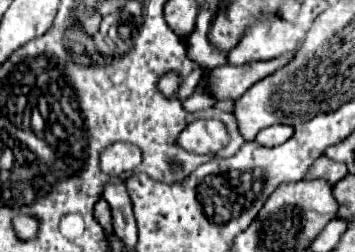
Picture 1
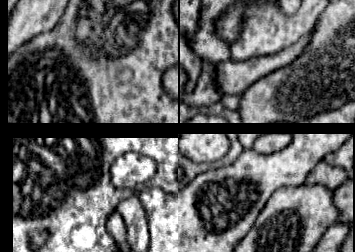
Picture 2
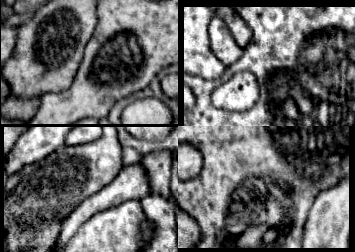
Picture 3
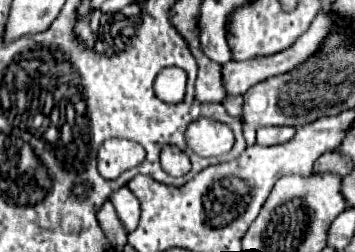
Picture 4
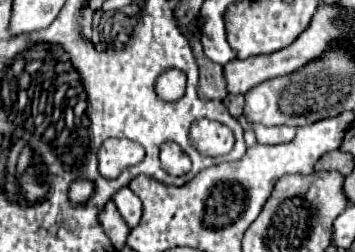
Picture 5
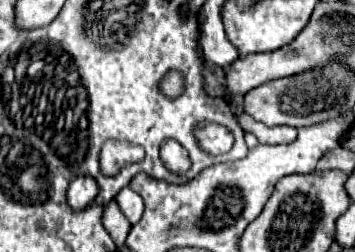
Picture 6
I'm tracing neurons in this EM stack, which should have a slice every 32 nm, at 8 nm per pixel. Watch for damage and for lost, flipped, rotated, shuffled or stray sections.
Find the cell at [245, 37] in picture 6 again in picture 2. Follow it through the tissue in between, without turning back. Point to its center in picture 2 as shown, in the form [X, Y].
[267, 31]

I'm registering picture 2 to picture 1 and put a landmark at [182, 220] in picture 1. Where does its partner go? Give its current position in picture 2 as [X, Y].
[180, 227]

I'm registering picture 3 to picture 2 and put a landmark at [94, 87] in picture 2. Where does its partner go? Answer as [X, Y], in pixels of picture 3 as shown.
[267, 143]

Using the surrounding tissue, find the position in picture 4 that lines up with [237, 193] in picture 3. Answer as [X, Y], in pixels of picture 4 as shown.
[124, 45]

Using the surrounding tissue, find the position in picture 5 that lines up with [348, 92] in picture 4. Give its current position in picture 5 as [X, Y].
[348, 92]

